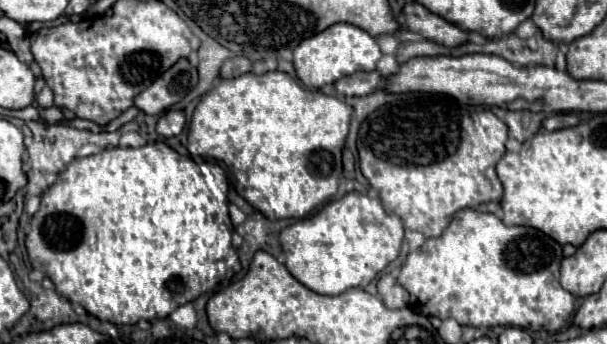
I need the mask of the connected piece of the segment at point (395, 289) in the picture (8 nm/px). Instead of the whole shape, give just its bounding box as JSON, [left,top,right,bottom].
[377,273,409,309]

